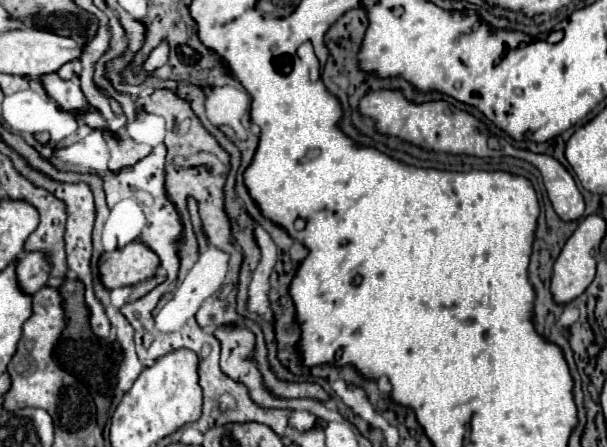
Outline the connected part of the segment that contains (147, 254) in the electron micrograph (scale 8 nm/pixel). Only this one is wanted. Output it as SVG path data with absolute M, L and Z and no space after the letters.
M134 240L124 248L104 252L98 266L104 286L112 290L152 278L160 266L160 258L144 242Z

